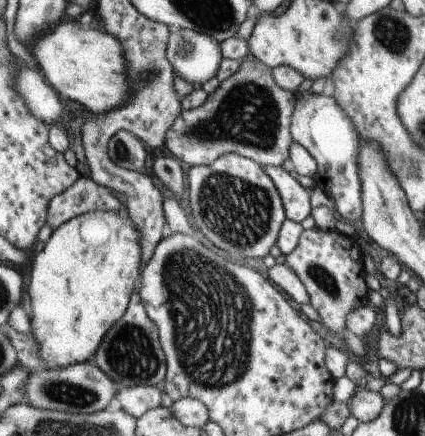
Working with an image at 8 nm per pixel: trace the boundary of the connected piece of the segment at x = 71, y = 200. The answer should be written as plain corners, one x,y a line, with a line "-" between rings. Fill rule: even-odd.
79,176
70,187
48,201
44,223
54,231
74,217
96,211
114,213
120,219
127,216
125,205
118,201
108,187
97,185
90,177

